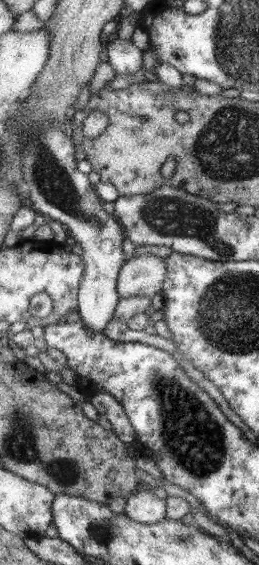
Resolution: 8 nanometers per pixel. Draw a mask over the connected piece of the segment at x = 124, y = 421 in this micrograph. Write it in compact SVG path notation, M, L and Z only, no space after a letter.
M97 393L91 397L90 402L102 417L105 417L111 423L113 432L123 443L134 444L135 431L131 426L124 407L109 393Z

